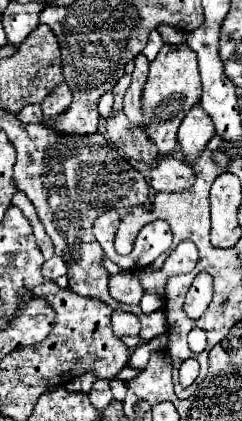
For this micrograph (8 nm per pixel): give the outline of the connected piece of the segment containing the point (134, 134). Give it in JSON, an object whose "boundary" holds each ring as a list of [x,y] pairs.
{"boundary":[[[125,74],[113,88],[115,104],[111,116],[107,118],[107,140],[125,160],[153,164],[159,156],[157,146],[147,138],[143,130],[135,128],[135,124],[131,124],[123,112],[123,96],[129,84],[131,84],[131,74]]]}

